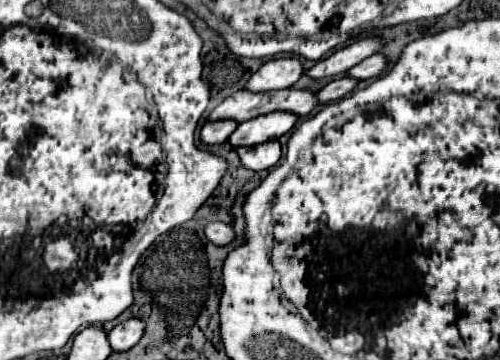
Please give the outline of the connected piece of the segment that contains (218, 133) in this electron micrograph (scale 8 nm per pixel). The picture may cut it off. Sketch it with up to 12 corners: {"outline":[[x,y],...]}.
{"outline":[[234,121],[204,123],[204,145],[224,143],[236,129]]}

